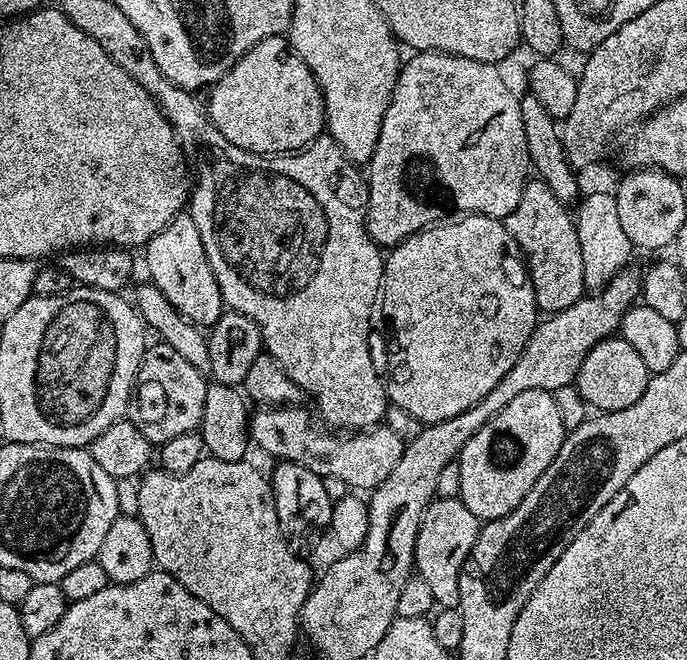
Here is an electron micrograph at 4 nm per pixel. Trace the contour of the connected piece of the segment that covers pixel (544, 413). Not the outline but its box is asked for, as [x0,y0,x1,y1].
[459,390,566,522]

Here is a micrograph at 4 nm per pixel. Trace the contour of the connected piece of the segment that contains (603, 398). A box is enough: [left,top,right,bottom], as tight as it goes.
[574,338,649,413]

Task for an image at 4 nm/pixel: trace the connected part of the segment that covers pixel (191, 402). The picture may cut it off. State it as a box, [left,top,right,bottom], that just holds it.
[134,342,210,446]

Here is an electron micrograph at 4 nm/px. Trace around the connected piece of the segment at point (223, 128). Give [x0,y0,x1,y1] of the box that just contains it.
[206,36,326,156]

